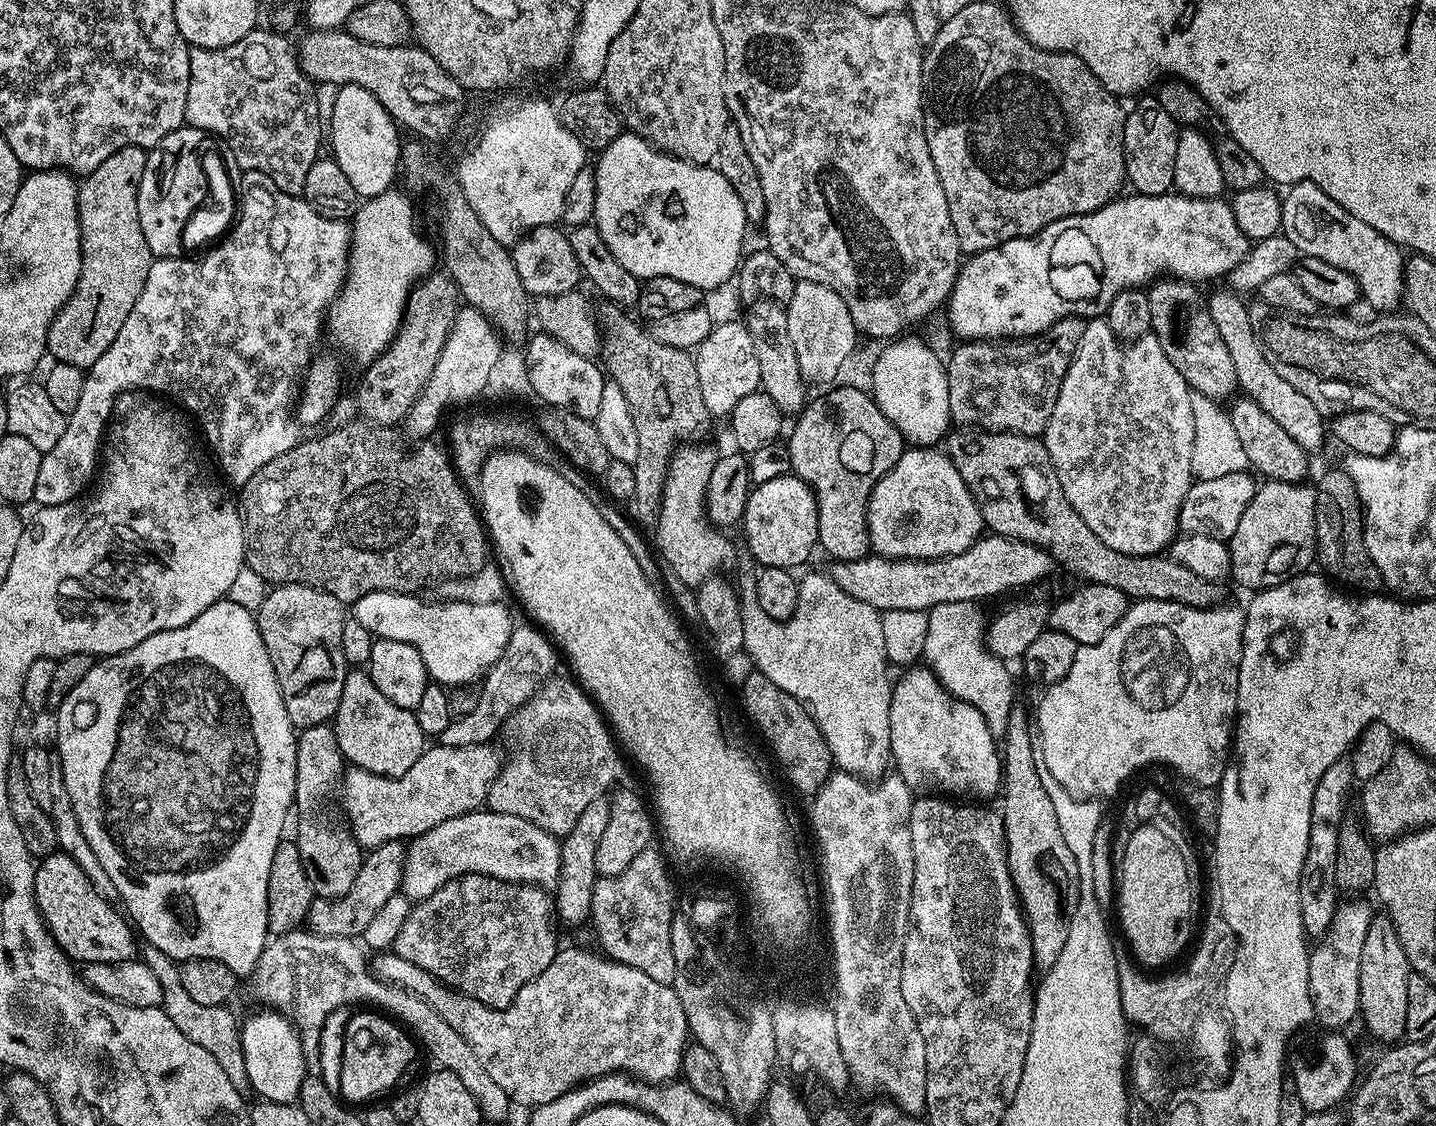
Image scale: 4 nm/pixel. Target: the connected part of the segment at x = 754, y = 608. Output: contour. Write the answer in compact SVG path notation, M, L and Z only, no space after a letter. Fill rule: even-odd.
M824 584L824 588L820 588L820 604L824 604L824 608L828 608L828 604L832 604L832 616L828 616L828 636L824 636L824 632L822 632L822 616L820 616L820 624L790 624L787 620L770 618L766 614L766 610L763 610L762 606L759 605L758 594L750 594L750 596L741 596L739 598L740 613L742 614L743 653L752 660L752 666L755 668L755 671L769 678L779 689L786 690L788 694L803 704L812 713L816 725L822 730L823 737L826 738L827 745L830 746L833 763L841 771L848 772L852 776L858 776L861 779L881 779L889 771L891 765L890 702L892 701L893 685L892 678L888 676L890 664L885 650L881 613L876 608L870 606L869 603L859 602L856 598L851 597L850 594L846 594L840 586L837 586L837 588L828 588L828 584Z

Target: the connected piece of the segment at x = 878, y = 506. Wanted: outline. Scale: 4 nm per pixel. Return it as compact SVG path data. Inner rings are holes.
M936 446L905 447L896 465L876 483L868 499L868 542L877 556L893 560L940 560L943 556L962 554L984 531L980 508L966 482L962 482L962 474L958 474L947 451Z

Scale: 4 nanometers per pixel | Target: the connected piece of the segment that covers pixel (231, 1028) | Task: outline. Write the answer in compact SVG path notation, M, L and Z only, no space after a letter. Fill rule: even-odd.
M148 946L142 952L144 963L148 964L154 974L158 974L158 982L164 988L164 1003L162 1005L164 1013L194 1042L197 1046L202 1046L202 1050L210 1050L214 1058L218 1061L218 1066L226 1070L226 1078L234 1082L234 1086L241 1090L248 1088L248 1075L246 1074L246 1058L242 1054L242 1042L240 1041L241 1021L236 1020L236 1016L231 1012L231 1007L219 1004L218 1006L201 1006L200 1003L194 1002L186 990L182 990L180 981L180 969L177 961L171 960L166 954L162 954L157 948Z

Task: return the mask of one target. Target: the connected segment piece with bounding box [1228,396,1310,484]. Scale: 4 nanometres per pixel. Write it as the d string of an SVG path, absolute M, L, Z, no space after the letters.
M1242 396L1235 399L1229 407L1231 426L1237 431L1237 437L1242 444L1242 450L1246 453L1249 465L1256 468L1265 479L1274 481L1286 481L1291 484L1303 483L1308 477L1310 464L1309 453L1302 450L1298 442L1282 429L1274 418L1248 397Z

